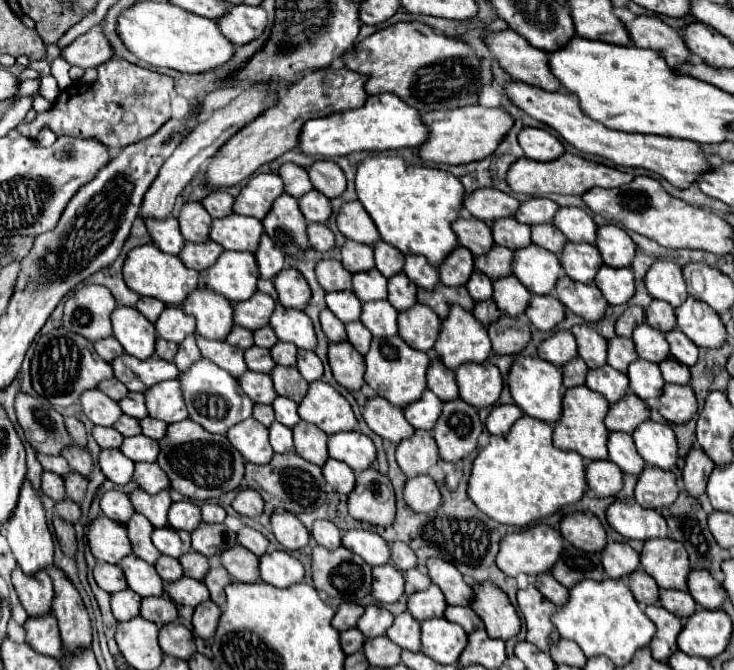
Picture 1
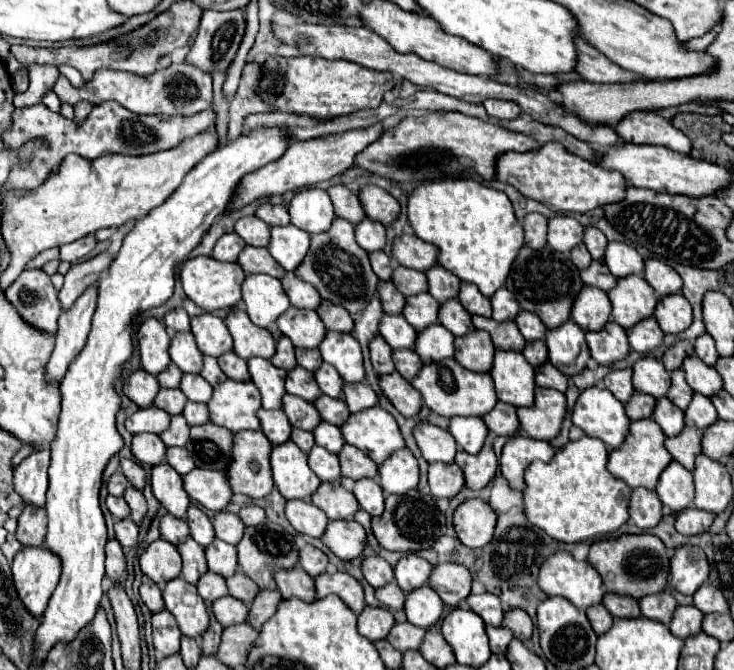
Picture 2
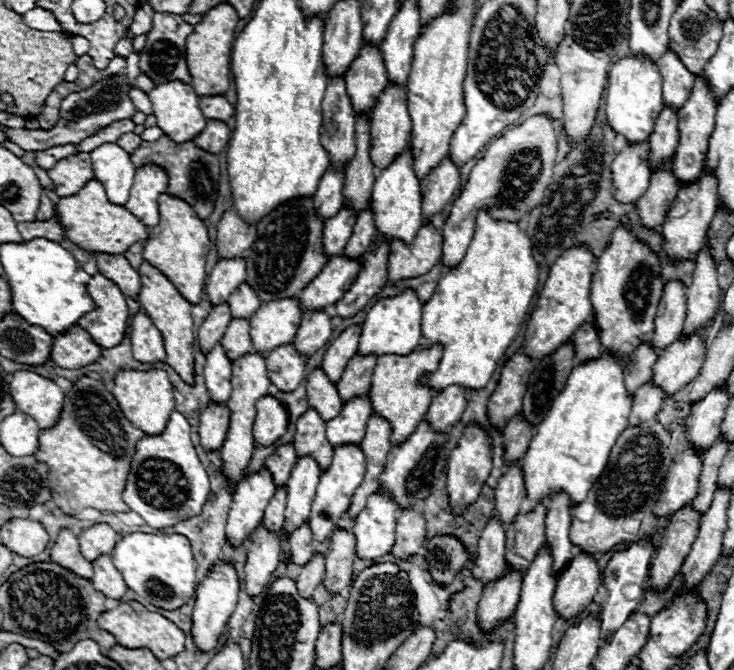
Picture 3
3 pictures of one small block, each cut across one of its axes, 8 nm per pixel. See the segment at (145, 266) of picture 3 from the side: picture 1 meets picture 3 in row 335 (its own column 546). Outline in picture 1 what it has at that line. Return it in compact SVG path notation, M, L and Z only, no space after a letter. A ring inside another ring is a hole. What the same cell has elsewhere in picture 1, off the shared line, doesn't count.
M564 152L562 156L558 156L556 160L550 160L550 162L536 162L536 160L528 160L528 158L518 158L506 172L508 186L514 192L522 192L522 194L530 194L530 196L544 196L550 192L580 196L594 186L616 188L616 186L628 184L630 180L632 180L632 174L628 174L628 172L620 172L616 168L610 168L606 164L598 164L592 160L584 160L584 158L568 154L568 152Z

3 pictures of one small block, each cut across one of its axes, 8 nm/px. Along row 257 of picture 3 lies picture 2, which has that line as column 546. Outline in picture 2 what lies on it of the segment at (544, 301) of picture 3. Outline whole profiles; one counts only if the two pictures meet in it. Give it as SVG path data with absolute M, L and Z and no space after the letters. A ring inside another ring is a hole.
M558 552L546 558L538 584L548 596L568 598L580 610L602 604L606 594L602 578L594 566L586 560L576 560L570 552Z

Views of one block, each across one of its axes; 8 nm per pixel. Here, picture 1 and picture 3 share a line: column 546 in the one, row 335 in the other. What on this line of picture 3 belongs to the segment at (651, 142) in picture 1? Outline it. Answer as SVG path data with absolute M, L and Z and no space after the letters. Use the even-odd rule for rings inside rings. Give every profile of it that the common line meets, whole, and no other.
M102 274L92 276L86 282L86 288L90 290L90 296L94 298L98 310L94 310L94 314L86 314L86 318L82 318L78 324L88 334L92 334L92 340L100 348L118 346L128 328L126 296L112 280Z

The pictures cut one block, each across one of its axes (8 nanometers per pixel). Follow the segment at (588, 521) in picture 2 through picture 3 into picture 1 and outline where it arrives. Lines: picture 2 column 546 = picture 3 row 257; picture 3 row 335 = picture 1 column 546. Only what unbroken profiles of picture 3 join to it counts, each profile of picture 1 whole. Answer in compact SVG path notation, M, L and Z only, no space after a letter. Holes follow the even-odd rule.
M522 416L508 436L490 436L490 444L480 448L468 496L490 518L500 524L524 528L542 520L566 504L576 504L586 492L586 464L580 454L552 446L552 426L548 422Z

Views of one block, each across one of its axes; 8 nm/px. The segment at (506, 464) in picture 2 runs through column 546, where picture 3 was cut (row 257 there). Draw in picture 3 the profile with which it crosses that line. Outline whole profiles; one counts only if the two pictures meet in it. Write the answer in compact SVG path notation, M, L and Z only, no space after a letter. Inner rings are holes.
M548 114L530 116L520 126L508 130L502 138L494 140L478 164L472 168L468 182L462 186L460 196L452 204L452 212L444 222L444 244L442 262L446 266L456 266L468 244L472 242L474 222L484 206L490 206L490 214L498 220L520 222L528 210L542 202L542 194L552 178L552 168L556 164L558 140Z

